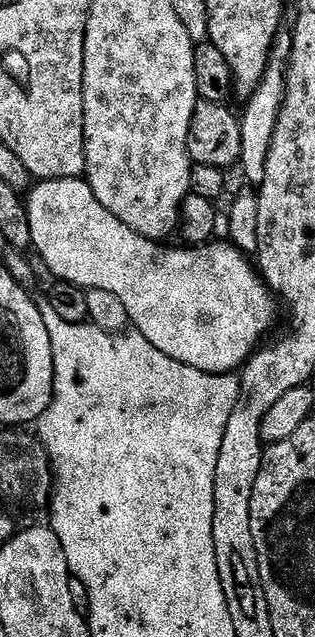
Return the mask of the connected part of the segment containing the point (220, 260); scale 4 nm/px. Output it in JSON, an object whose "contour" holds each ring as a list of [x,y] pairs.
{"contour":[[[82,177],[35,182],[24,202],[30,226],[30,247],[55,275],[53,278],[83,289],[104,290],[118,297],[127,310],[129,322],[138,326],[135,327],[137,334],[152,341],[160,353],[209,375],[229,375],[237,372],[267,338],[265,335],[278,315],[279,304],[255,264],[251,260],[249,263],[246,260],[249,258],[233,243],[211,241],[205,245],[166,247],[161,242],[145,239],[112,217],[112,213],[96,201],[89,183]]]}

